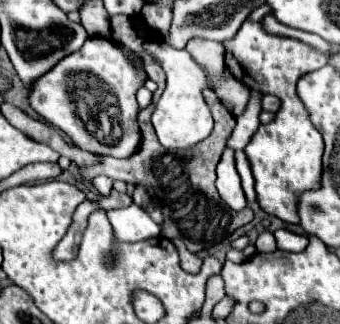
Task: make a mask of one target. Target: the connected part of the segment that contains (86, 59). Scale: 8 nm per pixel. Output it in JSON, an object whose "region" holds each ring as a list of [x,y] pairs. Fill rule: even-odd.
{"region":[[[87,38],[81,50],[65,56],[65,60],[59,60],[49,72],[45,72],[45,76],[41,76],[41,80],[33,82],[33,88],[29,90],[31,108],[47,122],[61,128],[77,148],[83,150],[83,146],[87,146],[89,152],[99,156],[127,158],[137,150],[141,138],[135,124],[139,112],[135,92],[148,79],[143,59],[140,55],[137,57],[140,60],[140,69],[133,66],[117,44],[103,38]],[[89,72],[95,76],[89,76]],[[65,80],[69,80],[69,88],[65,88]],[[85,130],[89,132],[89,142]]]}

